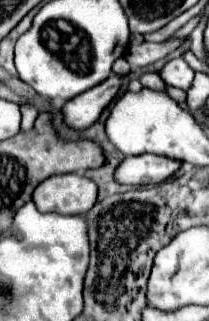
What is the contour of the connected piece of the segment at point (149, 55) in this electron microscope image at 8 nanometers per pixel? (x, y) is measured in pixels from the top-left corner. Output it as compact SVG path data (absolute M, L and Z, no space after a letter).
M170 38L162 44L150 44L150 42L142 42L142 44L132 44L128 50L126 50L126 60L130 62L132 70L136 68L144 68L148 64L154 64L156 60L168 56L172 50L180 48L182 44L186 42L186 38Z

